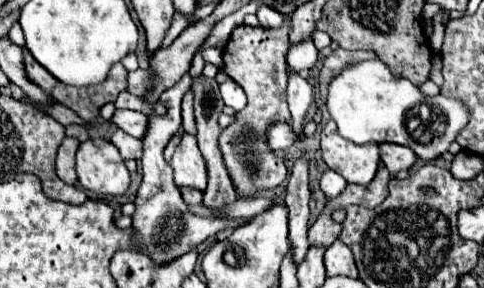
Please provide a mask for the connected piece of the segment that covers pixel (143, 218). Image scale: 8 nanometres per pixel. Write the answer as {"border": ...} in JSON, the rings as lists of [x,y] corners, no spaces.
{"border":[[[185,73],[177,85],[161,93],[159,101],[163,101],[169,107],[169,111],[163,117],[157,117],[157,115],[149,117],[151,125],[147,129],[147,137],[143,139],[143,181],[141,181],[141,187],[137,189],[131,227],[135,229],[133,239],[139,241],[139,253],[147,255],[155,265],[165,265],[165,263],[175,261],[177,257],[189,253],[191,249],[197,249],[203,241],[207,241],[219,229],[229,225],[225,219],[197,217],[195,213],[191,213],[189,205],[181,197],[179,187],[173,183],[171,165],[163,159],[165,145],[169,143],[169,139],[181,125],[181,99],[185,91],[190,89],[191,84],[191,76]]]}

